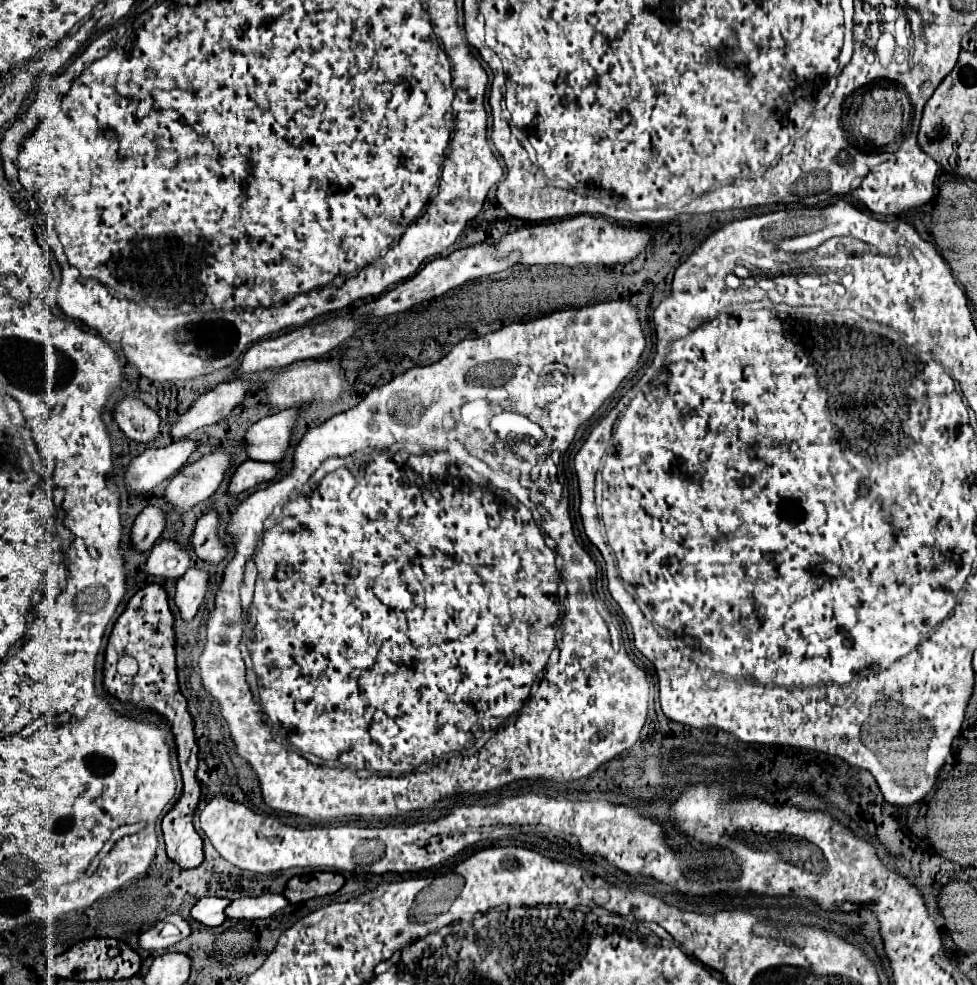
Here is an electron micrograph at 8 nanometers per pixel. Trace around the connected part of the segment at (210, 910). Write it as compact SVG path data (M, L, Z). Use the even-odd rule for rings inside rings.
M202 898L190 910L190 916L192 916L192 920L214 928L214 926L220 926L226 920L224 908L228 904L230 904L230 900L226 900L226 898Z

